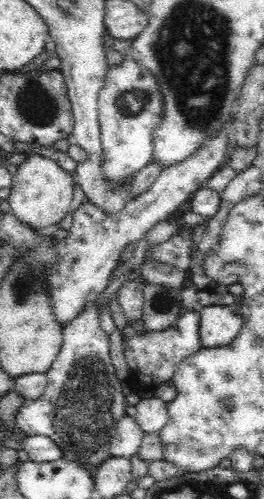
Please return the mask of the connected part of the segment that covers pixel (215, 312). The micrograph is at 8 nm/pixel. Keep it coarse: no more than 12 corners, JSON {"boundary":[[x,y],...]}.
{"boundary":[[240,304],[200,311],[203,348],[228,345],[242,330]]}

